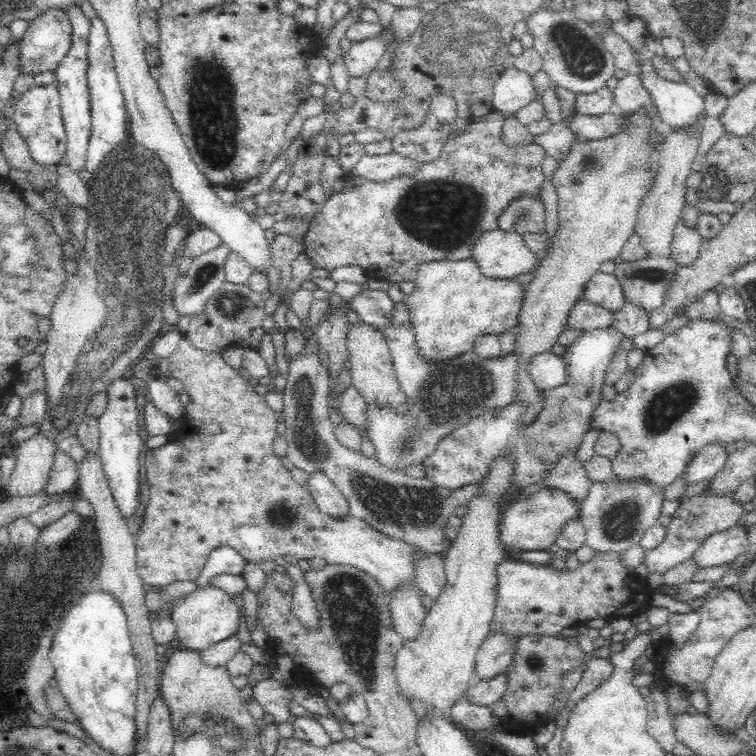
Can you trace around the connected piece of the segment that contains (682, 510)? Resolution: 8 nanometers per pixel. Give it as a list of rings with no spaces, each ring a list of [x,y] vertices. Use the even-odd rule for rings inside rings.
[[[734,493],[726,494],[726,496],[698,495],[679,503],[679,507],[671,517],[664,542],[652,550],[644,551],[643,563],[648,574],[653,572],[665,573],[673,566],[692,557],[698,546],[710,535],[732,529],[733,526],[738,525],[738,520],[745,511],[742,509],[742,504],[734,501],[734,497]]]

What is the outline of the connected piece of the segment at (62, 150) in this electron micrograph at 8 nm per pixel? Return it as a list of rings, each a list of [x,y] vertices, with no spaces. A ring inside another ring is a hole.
[[[35,84],[29,86],[27,90],[20,92],[20,96],[15,101],[14,113],[11,118],[17,125],[19,133],[29,146],[32,158],[37,167],[49,167],[61,162],[66,153],[67,134],[60,108],[59,90],[55,84]]]

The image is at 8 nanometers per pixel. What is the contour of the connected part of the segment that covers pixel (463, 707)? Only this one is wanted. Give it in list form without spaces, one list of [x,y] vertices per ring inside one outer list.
[[[462,697],[460,701],[451,706],[451,716],[450,721],[468,730],[480,730],[480,728],[490,728],[490,726],[503,729],[499,720],[492,716],[490,707],[472,705],[466,697]]]

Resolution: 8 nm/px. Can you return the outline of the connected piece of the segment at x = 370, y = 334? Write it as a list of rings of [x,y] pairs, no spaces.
[[[348,322],[345,344],[348,350],[347,365],[352,384],[358,389],[366,403],[388,405],[394,411],[406,411],[406,395],[401,393],[398,378],[394,373],[393,359],[388,344],[381,332],[366,322]]]

